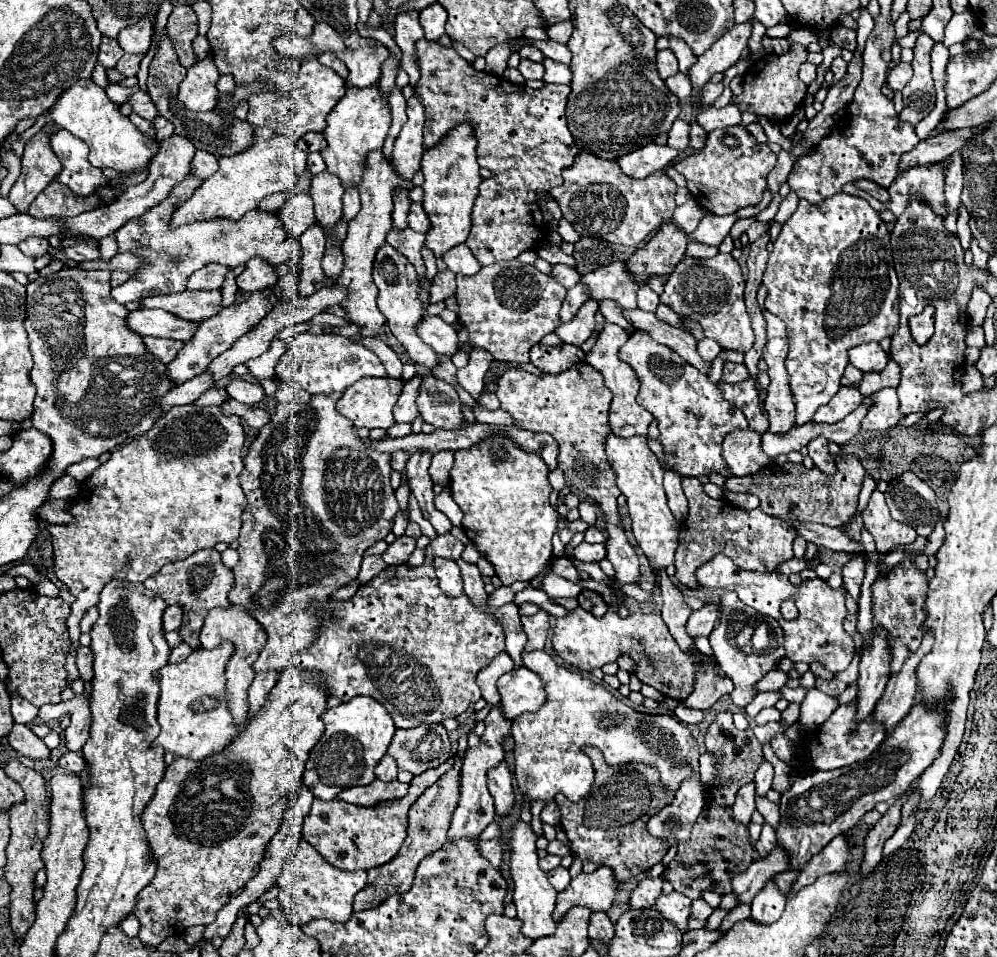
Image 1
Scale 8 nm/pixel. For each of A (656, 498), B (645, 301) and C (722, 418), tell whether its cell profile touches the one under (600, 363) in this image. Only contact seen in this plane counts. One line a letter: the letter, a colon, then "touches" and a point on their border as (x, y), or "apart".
A: touches (627, 437)
B: apart
C: touches (636, 376)

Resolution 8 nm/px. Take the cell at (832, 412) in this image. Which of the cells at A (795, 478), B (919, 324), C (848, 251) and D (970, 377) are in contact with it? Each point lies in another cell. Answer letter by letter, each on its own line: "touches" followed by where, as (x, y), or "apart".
A: apart
B: apart
C: touches (826, 403)
D: apart

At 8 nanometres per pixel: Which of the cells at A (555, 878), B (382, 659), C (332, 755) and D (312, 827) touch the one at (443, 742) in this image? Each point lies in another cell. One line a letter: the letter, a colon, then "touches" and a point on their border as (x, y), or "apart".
A: apart
B: touches (418, 725)
C: touches (390, 741)
D: touches (432, 768)

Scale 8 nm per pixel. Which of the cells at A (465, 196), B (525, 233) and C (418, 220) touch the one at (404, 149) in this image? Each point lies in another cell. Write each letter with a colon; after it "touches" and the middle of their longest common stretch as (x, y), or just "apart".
A: touches (421, 159)
B: touches (425, 119)
C: apart

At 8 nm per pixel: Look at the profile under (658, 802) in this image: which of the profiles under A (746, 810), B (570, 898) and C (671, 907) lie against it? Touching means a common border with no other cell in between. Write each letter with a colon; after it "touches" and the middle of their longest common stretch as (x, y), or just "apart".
A: apart
B: touches (607, 867)
C: apart

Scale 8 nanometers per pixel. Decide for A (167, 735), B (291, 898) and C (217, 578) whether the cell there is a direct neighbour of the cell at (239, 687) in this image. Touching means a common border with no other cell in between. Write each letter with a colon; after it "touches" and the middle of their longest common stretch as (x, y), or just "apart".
A: touches (225, 675)
B: apart
C: touches (204, 619)

